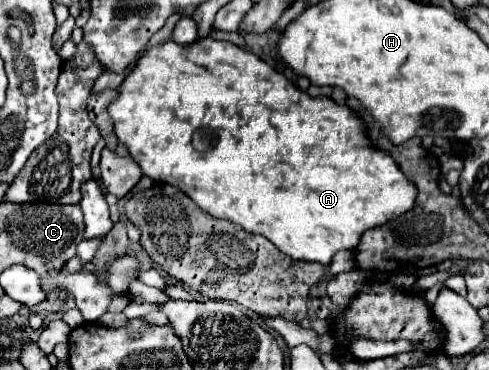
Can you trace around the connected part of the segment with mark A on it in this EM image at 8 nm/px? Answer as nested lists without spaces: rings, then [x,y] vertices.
[[[213,37],[197,39],[189,45],[179,45],[175,41],[167,41],[161,45],[155,45],[137,59],[135,67],[127,73],[125,81],[119,85],[115,99],[107,107],[109,117],[115,125],[115,135],[119,143],[123,143],[131,155],[131,159],[141,167],[143,175],[147,175],[153,181],[169,183],[179,187],[183,193],[187,193],[201,209],[211,213],[217,219],[227,219],[235,225],[241,225],[247,233],[263,235],[275,247],[293,257],[293,259],[305,259],[305,261],[319,261],[323,265],[329,265],[333,255],[341,249],[355,249],[361,233],[365,229],[373,229],[377,225],[383,225],[385,221],[405,213],[409,207],[413,207],[417,189],[407,177],[397,169],[397,163],[385,155],[377,153],[365,141],[365,129],[363,123],[349,111],[347,105],[337,105],[329,97],[309,97],[305,91],[299,91],[289,79],[285,79],[281,73],[277,73],[273,67],[269,67],[265,61],[261,61],[257,55],[245,51],[243,47],[237,47],[229,41],[217,41]]]

